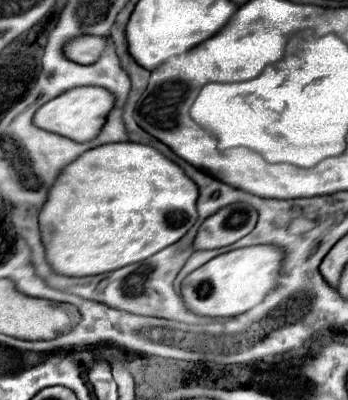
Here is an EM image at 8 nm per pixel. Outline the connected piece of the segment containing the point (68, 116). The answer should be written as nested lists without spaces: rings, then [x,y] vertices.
[[[80,86],[80,88],[72,88],[60,96],[56,96],[54,100],[46,102],[44,106],[40,106],[34,114],[34,124],[42,130],[72,138],[76,142],[88,142],[92,140],[100,128],[106,122],[106,114],[112,110],[114,106],[114,96],[98,86]]]

